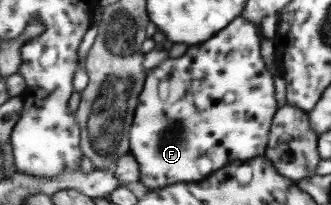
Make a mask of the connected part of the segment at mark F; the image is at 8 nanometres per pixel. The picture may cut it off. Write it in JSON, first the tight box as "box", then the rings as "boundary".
{"box":[130,17,279,189],"boundary":[[[238,17],[231,25],[228,25],[222,32],[218,32],[216,36],[211,37],[206,43],[189,46],[184,57],[166,59],[166,61],[160,62],[157,67],[147,72],[145,87],[136,108],[130,132],[130,153],[140,162],[140,170],[142,170],[140,182],[145,187],[150,189],[163,188],[180,182],[204,179],[204,175],[200,173],[200,167],[198,167],[198,161],[202,161],[202,157],[212,157],[212,159],[216,157],[218,167],[214,167],[214,169],[219,170],[222,168],[222,165],[230,165],[238,160],[253,160],[256,157],[264,156],[268,151],[272,123],[279,108],[278,99],[276,99],[276,87],[274,87],[274,76],[268,71],[268,67],[264,64],[264,59],[262,59],[262,37],[260,37],[260,31],[262,31],[261,23]]]}

